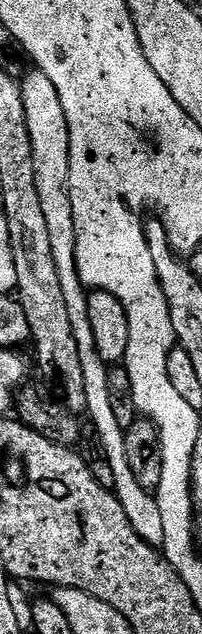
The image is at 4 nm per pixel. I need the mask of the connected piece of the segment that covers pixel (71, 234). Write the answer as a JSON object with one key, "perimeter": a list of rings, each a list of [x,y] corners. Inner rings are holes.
{"perimeter":[[[36,70],[26,71],[20,77],[21,97],[23,98],[23,118],[27,126],[27,135],[31,138],[31,166],[35,168],[35,191],[39,194],[39,207],[43,210],[43,219],[47,221],[47,235],[51,237],[51,258],[55,258],[55,271],[59,274],[59,286],[63,290],[63,303],[67,306],[67,322],[71,324],[71,334],[75,336],[75,346],[78,347],[79,366],[83,370],[83,390],[87,396],[85,412],[93,423],[92,431],[95,433],[97,442],[105,454],[105,460],[111,466],[111,474],[115,482],[111,489],[117,497],[119,506],[123,506],[123,514],[127,514],[127,522],[131,524],[131,530],[147,544],[160,546],[163,542],[163,517],[159,514],[157,497],[152,492],[143,490],[127,463],[125,454],[125,429],[119,426],[119,418],[115,418],[115,410],[111,406],[111,394],[109,393],[109,368],[99,358],[99,350],[95,350],[95,333],[91,331],[91,318],[87,315],[87,302],[89,292],[82,283],[77,273],[75,262],[75,220],[71,210],[71,198],[69,197],[69,131],[63,114],[63,104],[59,102],[59,96],[55,86],[51,86],[51,80],[42,72]]]}

